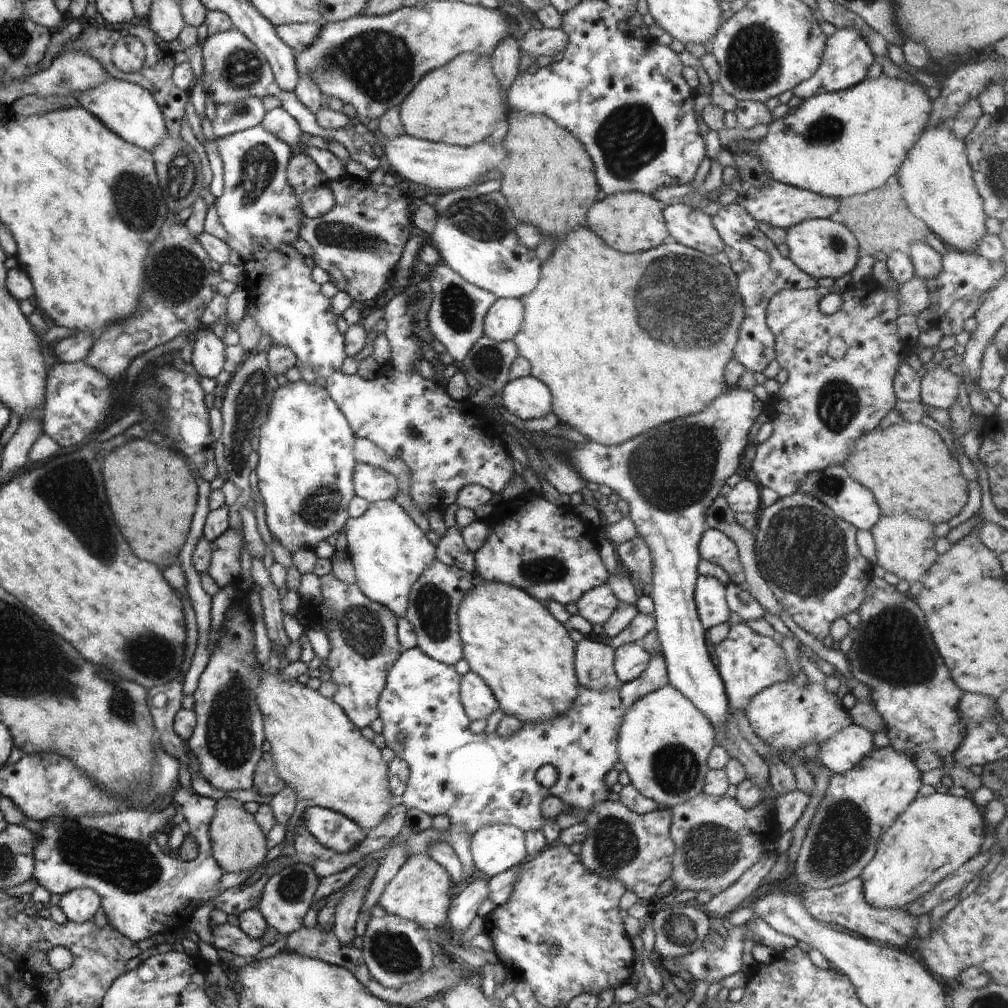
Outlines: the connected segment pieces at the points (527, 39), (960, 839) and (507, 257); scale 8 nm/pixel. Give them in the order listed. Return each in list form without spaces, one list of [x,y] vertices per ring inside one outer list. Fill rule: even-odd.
[[[529,27],[525,37],[518,42],[524,52],[537,58],[539,56],[554,56],[556,52],[563,52],[568,40],[568,35],[560,29]]]
[[[934,793],[925,797],[915,798],[910,806],[888,827],[884,834],[881,835],[877,844],[877,851],[874,858],[862,869],[860,877],[863,882],[865,899],[877,909],[898,909],[906,908],[910,903],[927,895],[942,879],[954,874],[964,863],[967,863],[974,855],[978,854],[985,838],[984,834],[984,815],[983,810],[976,805],[972,796],[956,797],[949,793]]]
[[[470,188],[439,192],[439,195],[438,202],[434,204],[437,219],[430,240],[433,241],[432,246],[440,253],[441,262],[470,284],[495,294],[498,299],[521,299],[530,294],[540,282],[541,262],[532,249],[526,248],[518,240],[515,226],[520,222],[514,216],[501,191],[486,195],[479,189]]]

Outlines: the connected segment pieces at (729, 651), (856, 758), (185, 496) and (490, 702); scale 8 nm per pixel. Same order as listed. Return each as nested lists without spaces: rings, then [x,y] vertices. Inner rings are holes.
[[[746,622],[729,625],[728,636],[715,646],[717,669],[724,683],[730,712],[745,711],[756,695],[773,684],[792,681],[793,674],[784,649],[772,637],[754,632]]]
[[[856,724],[850,725],[818,752],[818,759],[832,772],[842,774],[854,768],[875,749],[872,733]]]
[[[130,440],[106,456],[104,480],[108,480],[112,512],[116,512],[132,552],[161,569],[178,564],[198,502],[198,486],[184,458],[164,446]]]
[[[475,672],[461,675],[459,684],[460,700],[470,722],[487,720],[499,708],[496,697],[488,685]]]

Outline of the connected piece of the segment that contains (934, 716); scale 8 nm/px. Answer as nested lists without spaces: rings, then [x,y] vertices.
[[[874,575],[866,592],[864,602],[858,610],[860,624],[858,628],[851,628],[854,637],[852,650],[848,654],[849,670],[858,683],[870,687],[873,706],[885,722],[885,733],[890,739],[891,747],[907,756],[921,773],[942,769],[947,762],[954,762],[953,756],[959,750],[967,732],[959,711],[964,692],[953,682],[950,669],[938,652],[927,627],[925,614],[917,601]]]

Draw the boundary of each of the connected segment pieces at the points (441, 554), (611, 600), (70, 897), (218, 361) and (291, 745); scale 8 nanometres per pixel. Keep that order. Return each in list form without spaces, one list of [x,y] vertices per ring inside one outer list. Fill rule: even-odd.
[[[460,528],[447,530],[445,536],[435,544],[435,558],[448,566],[456,566],[472,573],[475,571],[475,553],[464,544],[459,530]]]
[[[601,584],[585,592],[575,603],[579,610],[578,615],[588,620],[590,624],[602,626],[620,602],[608,584]]]
[[[84,888],[74,889],[62,895],[58,904],[68,921],[82,924],[96,914],[96,910],[100,908],[103,901],[99,893]]]
[[[211,328],[199,329],[193,339],[191,365],[200,376],[216,378],[225,363],[225,344]]]
[[[267,666],[261,668],[256,696],[278,776],[294,790],[298,812],[317,806],[347,816],[366,832],[378,826],[393,807],[387,763],[342,708],[296,679],[282,682],[278,672],[268,673]]]

